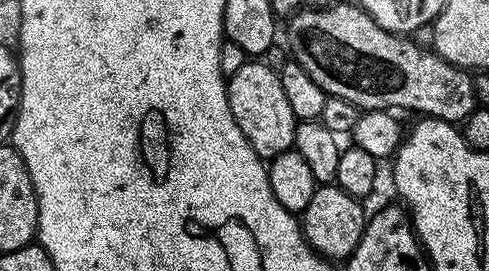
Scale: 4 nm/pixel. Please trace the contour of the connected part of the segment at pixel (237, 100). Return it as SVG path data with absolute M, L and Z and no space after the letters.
M246 61L244 65L227 80L227 102L230 103L230 111L231 114L234 115L235 122L238 123L239 130L246 135L246 139L255 153L262 159L271 159L293 148L298 122L283 92L279 72L274 67L272 69L264 63L266 62Z

